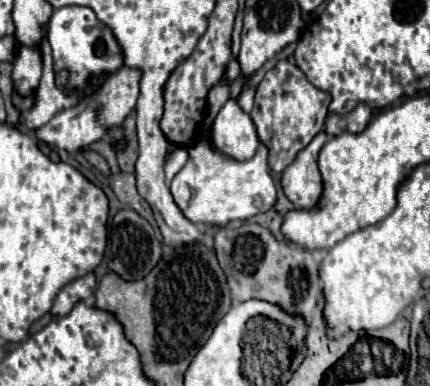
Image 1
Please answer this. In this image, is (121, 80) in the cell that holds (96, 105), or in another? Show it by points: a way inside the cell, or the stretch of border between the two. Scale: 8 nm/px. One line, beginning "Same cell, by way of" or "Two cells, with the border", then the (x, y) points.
Same cell, by way of (105, 90)

